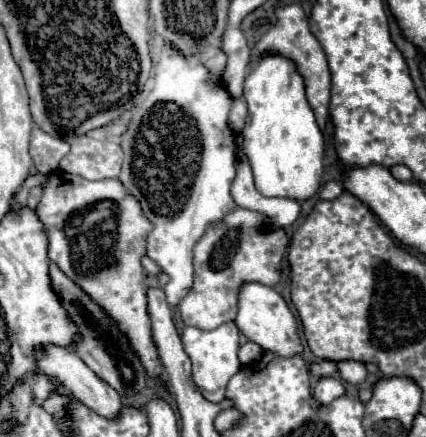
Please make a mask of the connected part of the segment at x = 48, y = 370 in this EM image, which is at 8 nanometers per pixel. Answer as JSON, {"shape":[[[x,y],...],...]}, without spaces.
{"shape":[[[50,346],[46,348],[44,358],[38,362],[40,370],[48,376],[52,376],[54,380],[58,380],[58,384],[64,384],[64,388],[68,388],[86,408],[92,408],[98,416],[104,416],[108,420],[116,420],[116,416],[120,416],[120,408],[122,406],[122,398],[118,396],[118,392],[104,384],[104,380],[100,380],[82,360],[80,356],[76,356],[76,352],[68,350],[68,348],[58,348],[58,346]]]}

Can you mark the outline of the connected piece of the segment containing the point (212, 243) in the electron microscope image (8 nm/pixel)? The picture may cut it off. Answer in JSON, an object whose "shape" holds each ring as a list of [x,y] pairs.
{"shape":[[[234,208],[224,220],[210,224],[194,248],[194,284],[180,300],[178,312],[186,326],[212,330],[236,318],[240,284],[262,282],[276,286],[282,278],[282,258],[290,238],[284,228],[270,224],[268,216],[248,208]]]}

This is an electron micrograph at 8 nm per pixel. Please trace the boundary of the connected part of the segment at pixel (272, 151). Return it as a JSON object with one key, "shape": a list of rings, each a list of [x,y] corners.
{"shape":[[[260,56],[244,80],[248,104],[246,126],[242,128],[244,152],[254,172],[254,184],[264,196],[286,196],[306,200],[320,188],[324,138],[314,112],[306,100],[304,78],[296,64],[284,56]]]}

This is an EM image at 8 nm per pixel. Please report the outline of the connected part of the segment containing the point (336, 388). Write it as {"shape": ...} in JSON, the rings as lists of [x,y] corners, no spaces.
{"shape":[[[320,378],[314,392],[312,392],[312,398],[316,404],[330,404],[334,398],[342,396],[344,394],[344,386],[340,380],[336,378]]]}

